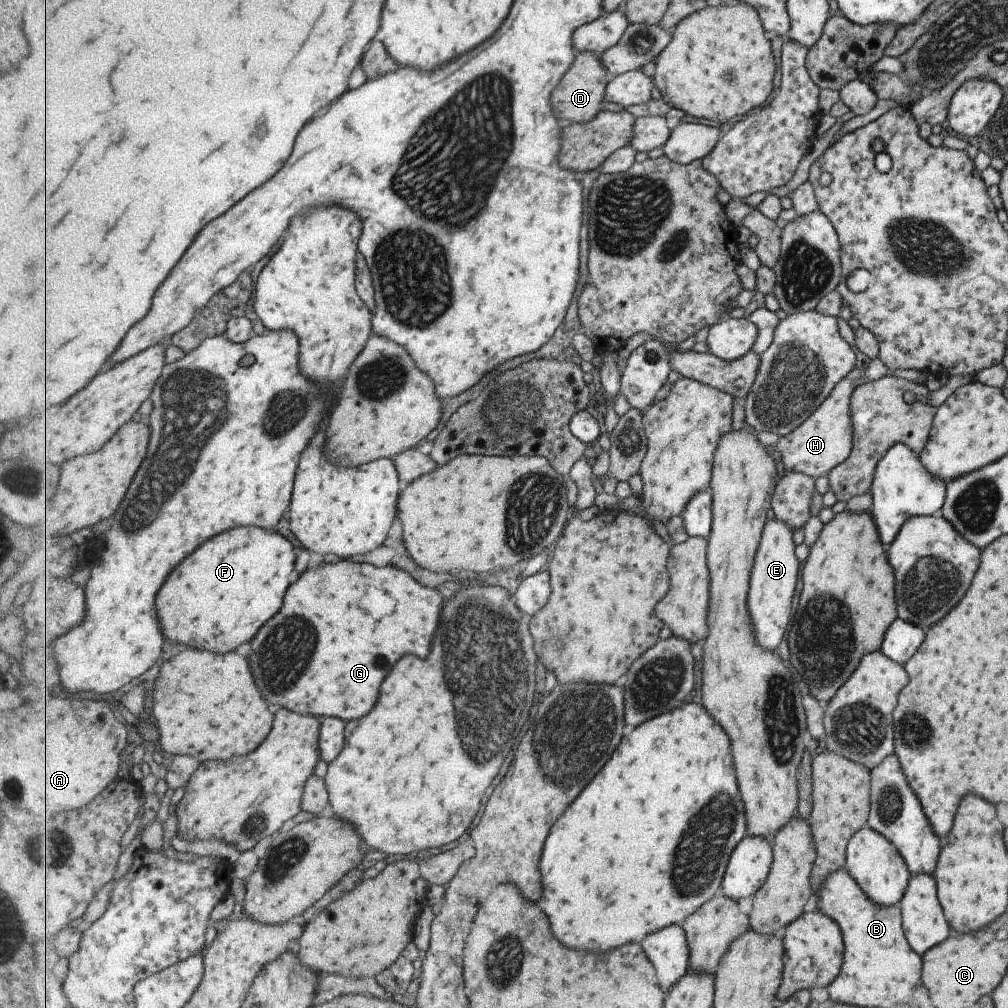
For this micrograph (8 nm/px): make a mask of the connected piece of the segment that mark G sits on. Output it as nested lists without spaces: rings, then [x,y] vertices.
[[[328,559],[328,562],[321,564],[319,568],[307,568],[300,575],[299,582],[295,582],[295,586],[290,586],[290,590],[287,590],[287,592],[291,592],[291,594],[287,594],[283,610],[275,618],[271,618],[271,622],[267,622],[267,626],[263,626],[263,630],[253,640],[251,666],[255,666],[255,678],[259,682],[259,690],[263,690],[263,696],[267,698],[267,704],[277,704],[279,708],[283,706],[289,712],[303,714],[303,716],[317,716],[320,719],[323,717],[341,718],[343,722],[363,718],[375,708],[379,692],[381,692],[381,684],[387,678],[387,674],[393,670],[393,664],[401,660],[401,656],[415,654],[415,656],[425,660],[431,654],[433,640],[435,640],[435,634],[441,626],[443,606],[445,606],[445,596],[441,592],[415,582],[415,578],[411,574],[407,574],[407,572],[395,568],[395,566],[375,568],[375,566],[369,566],[369,564],[355,564],[351,560]]]

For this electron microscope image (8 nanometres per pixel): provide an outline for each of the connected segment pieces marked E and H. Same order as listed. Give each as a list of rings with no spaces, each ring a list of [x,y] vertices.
[[[768,520],[762,532],[761,544],[755,557],[755,566],[751,577],[751,590],[749,590],[749,612],[751,612],[751,622],[755,630],[757,642],[769,650],[775,652],[791,622],[793,616],[793,602],[795,602],[795,590],[799,584],[799,560],[795,556],[795,542],[793,542],[793,528],[789,528],[787,522],[783,520]]]
[[[863,366],[850,370],[837,385],[834,386],[833,392],[829,394],[825,401],[806,418],[803,426],[793,430],[788,435],[780,437],[777,444],[785,468],[791,472],[801,472],[805,476],[818,477],[827,475],[834,466],[843,462],[850,454],[853,445],[853,427],[851,426],[851,394],[854,393],[857,386],[863,382],[859,380],[863,374]]]

